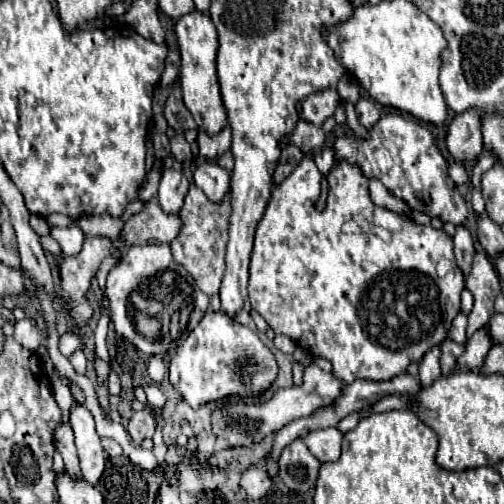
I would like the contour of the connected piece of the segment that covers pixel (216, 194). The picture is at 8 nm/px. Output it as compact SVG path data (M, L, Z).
M206 161L196 167L194 171L194 183L206 193L210 201L222 201L224 193L230 187L230 175L224 167L220 167L216 161Z

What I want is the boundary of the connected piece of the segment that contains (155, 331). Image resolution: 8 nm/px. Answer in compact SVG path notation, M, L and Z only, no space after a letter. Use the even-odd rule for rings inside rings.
M134 245L124 255L122 263L116 265L106 279L106 295L110 299L110 319L116 325L116 333L128 339L146 355L164 355L172 343L182 345L198 321L204 317L210 297L202 293L190 273L178 265L170 253L170 245Z

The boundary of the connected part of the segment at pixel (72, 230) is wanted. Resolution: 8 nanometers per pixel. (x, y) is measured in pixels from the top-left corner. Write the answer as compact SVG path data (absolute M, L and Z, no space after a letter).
M68 227L68 229L52 229L52 237L60 243L62 253L60 257L70 257L70 255L78 255L84 243L84 233L80 231L80 227Z

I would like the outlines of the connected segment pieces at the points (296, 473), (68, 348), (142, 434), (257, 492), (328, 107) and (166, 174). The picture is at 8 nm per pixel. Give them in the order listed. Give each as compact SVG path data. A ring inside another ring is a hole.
M296 439L282 451L278 465L280 465L280 479L286 483L290 491L304 493L316 485L320 461L308 451L302 439Z
M64 333L60 337L60 351L62 353L72 355L78 349L84 349L84 337L82 337L82 333Z
M148 409L136 411L136 413L130 417L128 433L130 433L130 437L132 437L132 441L134 441L136 445L140 445L146 437L152 437L152 435L154 435L154 429L156 429L156 419L154 419L154 415L152 415Z
M252 465L244 475L242 475L242 481L240 481L240 487L246 491L246 495L250 499L262 499L268 489L272 487L272 479L268 477L266 469L258 467L258 465Z
M326 89L322 93L306 97L302 103L302 119L322 125L330 115L334 115L334 109L338 107L338 91L336 89Z
M164 169L158 185L158 203L164 213L178 213L182 209L182 201L188 193L188 179L182 171Z

